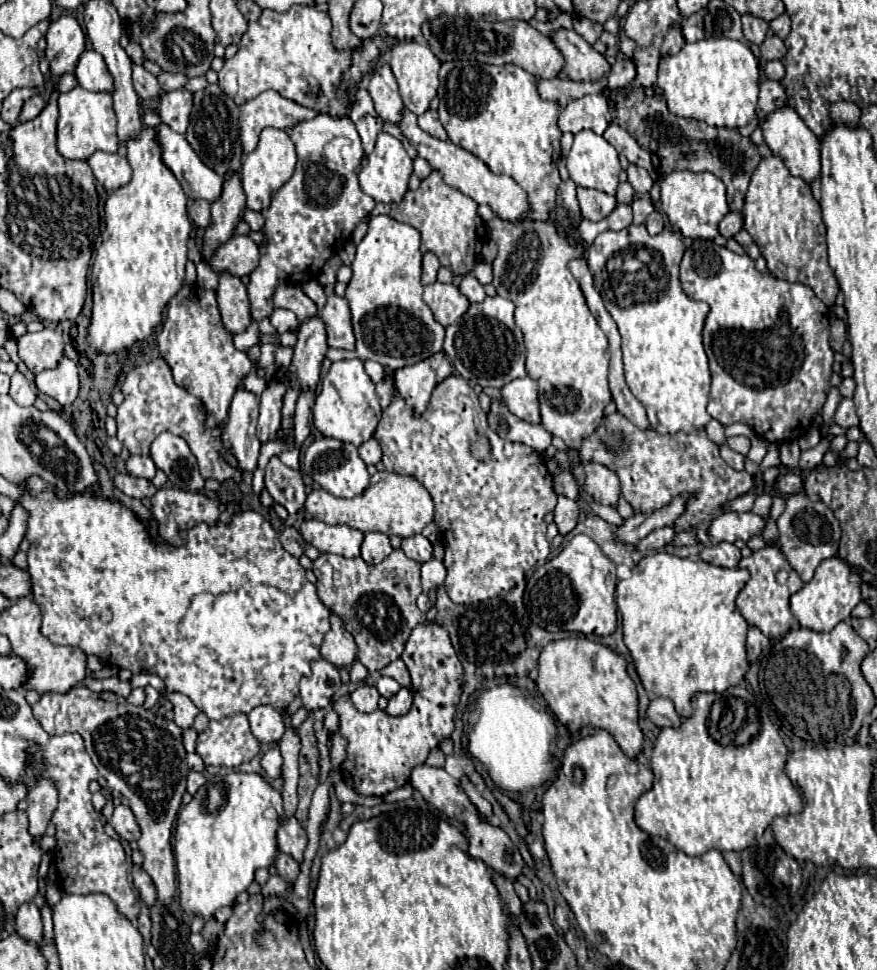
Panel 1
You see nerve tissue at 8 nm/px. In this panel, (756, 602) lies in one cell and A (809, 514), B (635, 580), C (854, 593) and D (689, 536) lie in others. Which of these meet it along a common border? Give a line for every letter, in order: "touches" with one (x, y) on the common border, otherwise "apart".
A: touches (790, 564)
B: touches (739, 592)
C: touches (789, 604)
D: apart

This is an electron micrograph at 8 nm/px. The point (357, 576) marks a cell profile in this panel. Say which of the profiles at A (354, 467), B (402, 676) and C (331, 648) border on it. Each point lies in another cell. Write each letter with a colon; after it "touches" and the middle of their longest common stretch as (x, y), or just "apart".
A: apart
B: touches (387, 664)
C: touches (347, 631)

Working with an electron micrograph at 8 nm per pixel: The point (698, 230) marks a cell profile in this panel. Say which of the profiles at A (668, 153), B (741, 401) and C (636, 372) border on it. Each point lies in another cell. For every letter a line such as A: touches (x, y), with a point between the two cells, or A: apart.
A: touches (701, 172)
B: touches (701, 239)
C: touches (677, 231)

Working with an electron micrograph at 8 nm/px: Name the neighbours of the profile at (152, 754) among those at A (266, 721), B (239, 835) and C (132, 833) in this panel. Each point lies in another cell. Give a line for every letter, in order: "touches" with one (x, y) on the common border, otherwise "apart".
A: apart
B: touches (172, 848)
C: touches (134, 818)

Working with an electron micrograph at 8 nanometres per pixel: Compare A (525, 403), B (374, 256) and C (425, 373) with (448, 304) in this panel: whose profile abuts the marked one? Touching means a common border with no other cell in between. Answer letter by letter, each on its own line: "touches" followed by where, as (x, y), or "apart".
A: apart
B: touches (431, 310)
C: apart

